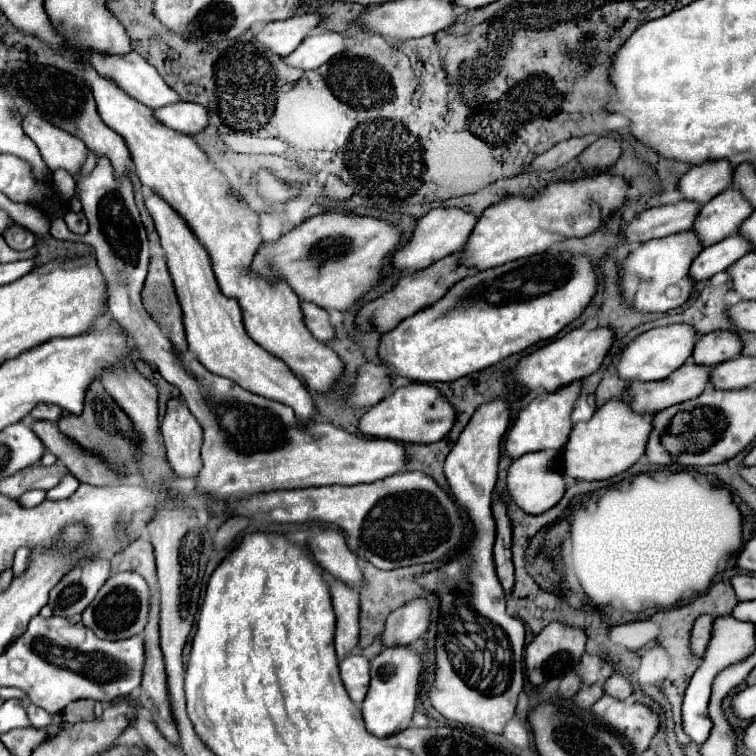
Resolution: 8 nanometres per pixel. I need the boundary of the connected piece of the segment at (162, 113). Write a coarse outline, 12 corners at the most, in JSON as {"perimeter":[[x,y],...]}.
{"perimeter":[[172,103],[154,117],[186,135],[204,131],[208,109],[198,103]]}

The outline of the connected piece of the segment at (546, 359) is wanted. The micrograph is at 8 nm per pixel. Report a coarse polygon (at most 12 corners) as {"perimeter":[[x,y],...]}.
{"perimeter":[[574,329],[524,357],[520,389],[556,391],[596,373],[614,329]]}

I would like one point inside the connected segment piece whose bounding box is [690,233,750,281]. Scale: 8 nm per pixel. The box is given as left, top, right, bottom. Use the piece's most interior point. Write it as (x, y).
(713, 259)

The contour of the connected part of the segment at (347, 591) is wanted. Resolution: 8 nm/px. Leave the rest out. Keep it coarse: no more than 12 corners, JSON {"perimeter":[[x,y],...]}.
{"perimeter":[[330,579],[336,611],[336,653],[358,647],[360,593]]}

